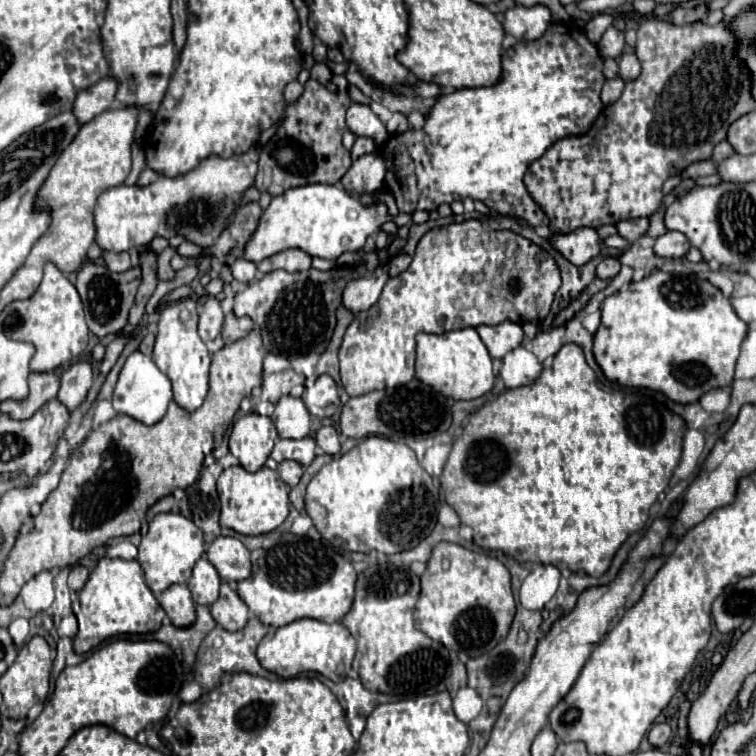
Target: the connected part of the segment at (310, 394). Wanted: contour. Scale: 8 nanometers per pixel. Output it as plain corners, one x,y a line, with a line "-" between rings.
327,374
319,376
315,380
315,384
307,386
301,398
303,398
307,410
317,418
329,418
341,406
339,394
337,394
337,384

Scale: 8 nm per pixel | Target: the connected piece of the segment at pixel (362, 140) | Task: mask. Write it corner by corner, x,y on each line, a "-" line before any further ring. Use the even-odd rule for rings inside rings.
359,136
357,142
355,142
355,146
351,148
351,156
353,156
353,160
357,160
359,156
363,156
363,154
371,154
371,152
375,152
375,150
377,150
377,144
375,144
373,138

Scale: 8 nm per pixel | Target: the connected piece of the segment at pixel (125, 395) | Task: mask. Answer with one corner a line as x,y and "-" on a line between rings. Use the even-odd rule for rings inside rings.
139,350
133,352
125,366
121,368
121,374
119,374
119,380
117,380
117,386
115,386
115,392
113,392
113,408
119,412
119,414
127,414
131,416
133,420
139,420
141,424
157,424
169,402
171,402
173,394
171,394
171,382
167,380
167,376
155,366
155,362
141,354

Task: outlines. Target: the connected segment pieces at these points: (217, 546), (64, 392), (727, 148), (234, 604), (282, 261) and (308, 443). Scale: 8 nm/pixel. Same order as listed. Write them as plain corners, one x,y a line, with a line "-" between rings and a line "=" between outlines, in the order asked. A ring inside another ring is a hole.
219,536
207,550
207,560
217,568
223,582
239,582
251,574
249,550
229,536
=
75,362
61,374
61,386
57,392
57,400
67,406
67,410
75,410
79,402
85,398
87,390
93,384
93,370
89,362
=
725,140
719,142
715,148
713,148
713,154
711,154
711,160
713,162
719,162
719,160
725,160
727,156
731,156
735,150
731,148
731,144
727,144
=
221,584
221,596
215,604
211,604
209,610
211,610
213,620
229,632
243,630
243,626
247,624
247,618
249,618
249,610
247,610
245,602
227,584
=
291,248
291,250
283,250
275,256
269,256
265,258
261,264
259,264
259,274
269,274
273,270
287,270
287,272
297,272
297,270
309,270
311,268
311,256
303,250
297,250
297,248
=
309,436
301,440
279,440
271,452
271,458
275,462
295,460
303,468
307,468
315,458
315,440

